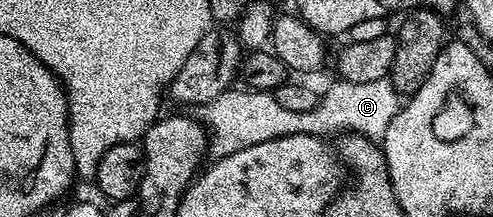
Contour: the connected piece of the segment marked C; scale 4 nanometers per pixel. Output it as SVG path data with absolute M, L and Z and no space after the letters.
M388 77L370 80L367 84L351 84L340 80L320 95L319 101L309 111L288 111L272 96L263 90L248 88L230 88L216 96L204 107L204 121L211 135L211 150L214 155L230 154L251 144L263 144L263 140L275 140L279 136L296 134L315 134L327 136L329 132L348 132L362 134L365 138L384 139L387 124L395 117L399 109L399 95Z

